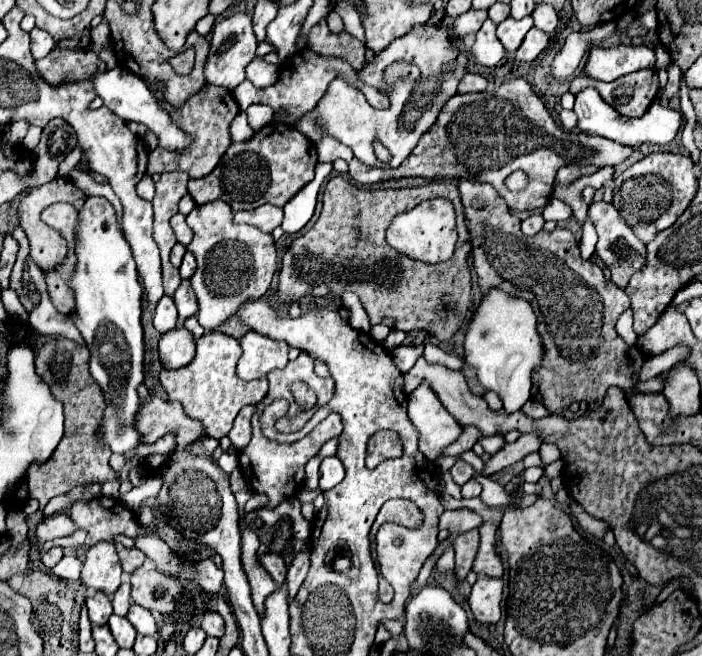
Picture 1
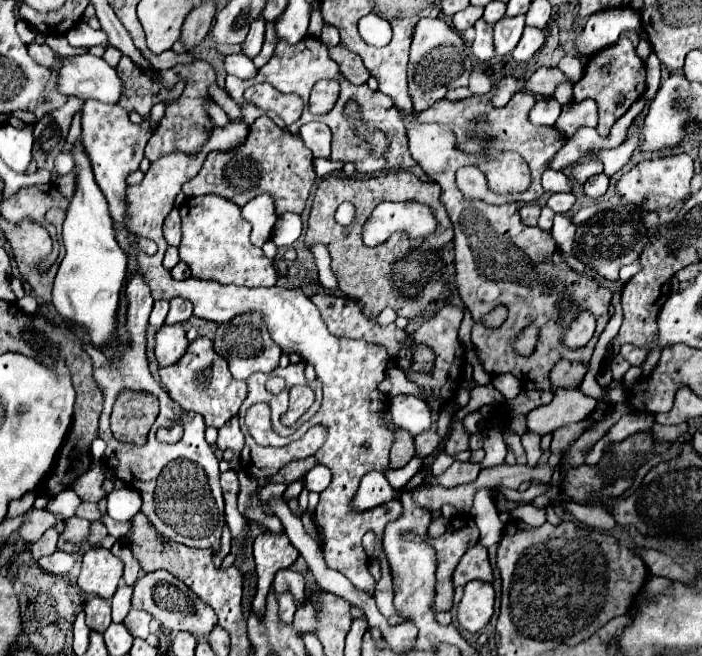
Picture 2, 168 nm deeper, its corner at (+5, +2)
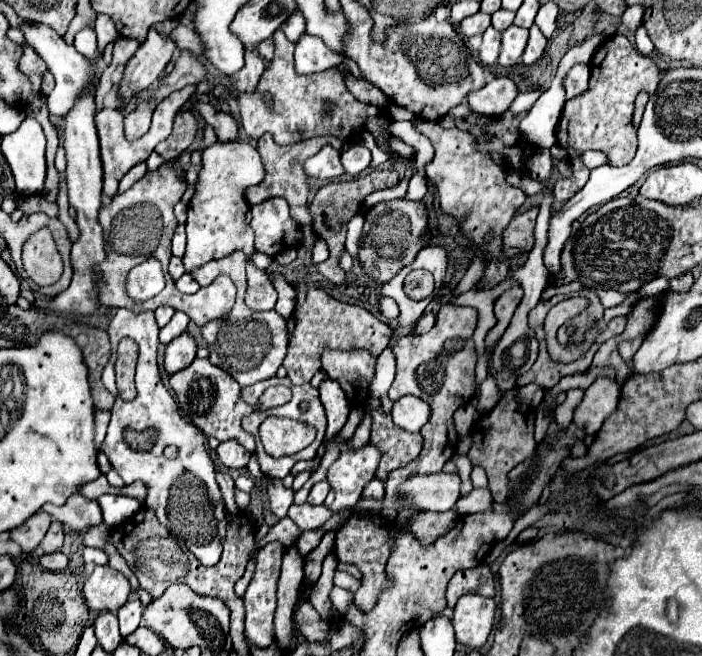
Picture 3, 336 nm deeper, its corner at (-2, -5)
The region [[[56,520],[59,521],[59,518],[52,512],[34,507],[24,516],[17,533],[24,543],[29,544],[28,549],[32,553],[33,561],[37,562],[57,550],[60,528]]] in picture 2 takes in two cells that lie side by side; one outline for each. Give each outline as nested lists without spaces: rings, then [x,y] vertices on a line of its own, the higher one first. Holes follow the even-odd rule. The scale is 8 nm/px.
[[[31,508],[30,512],[24,516],[22,524],[20,524],[17,533],[20,535],[21,540],[26,544],[36,543],[46,530],[58,526],[59,521],[57,515],[52,514],[46,509]]]
[[[58,526],[46,530],[42,538],[36,543],[29,544],[29,551],[32,553],[33,561],[38,561],[43,556],[49,556],[57,550],[57,543],[60,539],[60,528]]]

